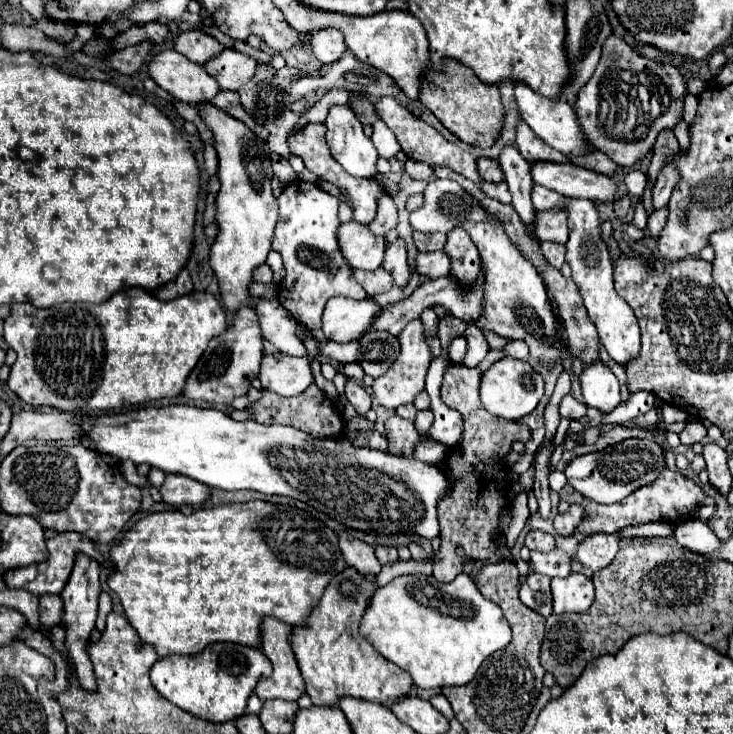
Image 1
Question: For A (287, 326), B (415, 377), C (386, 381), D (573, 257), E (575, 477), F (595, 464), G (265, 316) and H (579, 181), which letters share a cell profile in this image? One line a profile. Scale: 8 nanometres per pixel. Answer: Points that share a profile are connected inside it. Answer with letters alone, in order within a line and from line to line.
A G
B C
D
E F
H

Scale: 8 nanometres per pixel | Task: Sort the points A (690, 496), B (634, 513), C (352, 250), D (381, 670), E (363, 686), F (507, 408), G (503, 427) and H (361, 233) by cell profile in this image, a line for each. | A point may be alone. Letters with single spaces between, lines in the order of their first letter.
A B
C H
D E
F
G

